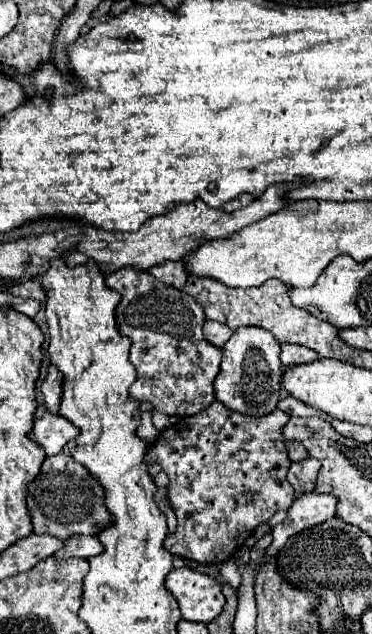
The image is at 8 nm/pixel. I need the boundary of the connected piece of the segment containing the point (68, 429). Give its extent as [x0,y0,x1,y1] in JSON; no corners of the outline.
[29,405,79,455]

